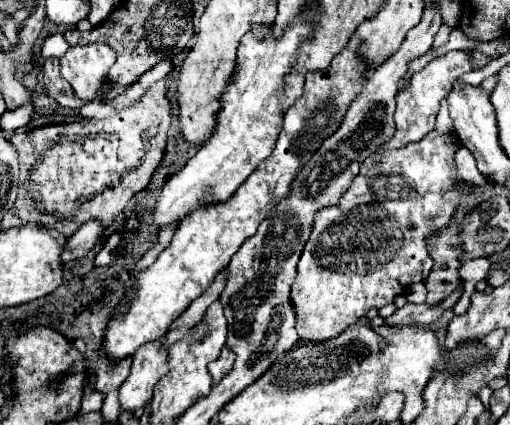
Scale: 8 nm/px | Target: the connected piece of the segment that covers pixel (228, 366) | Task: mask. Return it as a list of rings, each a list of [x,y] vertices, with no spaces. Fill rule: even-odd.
[[[224,347],[222,355],[214,363],[210,363],[210,367],[208,367],[208,371],[210,371],[212,379],[214,379],[212,385],[220,383],[226,377],[226,373],[232,371],[232,363],[234,363],[234,353],[228,347]]]

